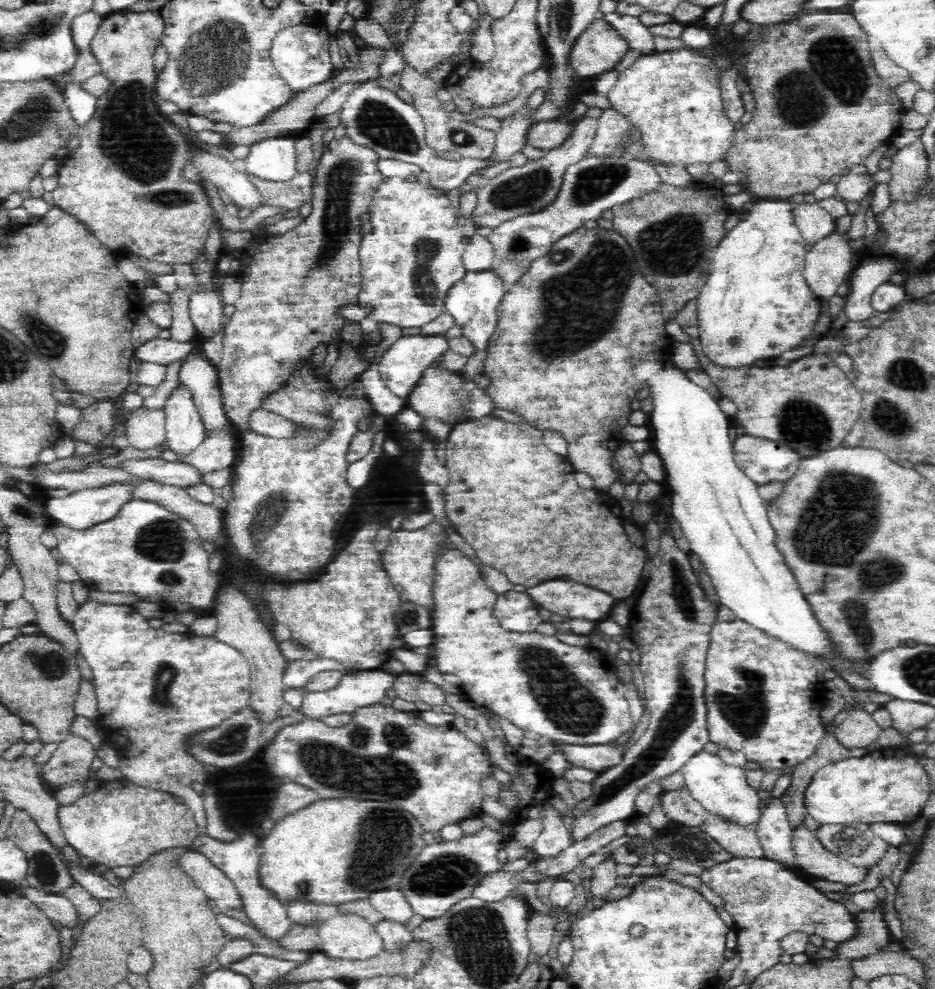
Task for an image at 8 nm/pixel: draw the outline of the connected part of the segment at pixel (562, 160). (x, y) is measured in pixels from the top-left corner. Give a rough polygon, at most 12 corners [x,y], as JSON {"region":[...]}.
{"region":[[598,120],[561,148],[510,167],[476,192],[471,220],[498,228],[556,202],[566,169],[585,157]]}

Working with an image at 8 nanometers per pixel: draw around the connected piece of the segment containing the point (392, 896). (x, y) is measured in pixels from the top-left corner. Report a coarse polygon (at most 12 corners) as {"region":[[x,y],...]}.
{"region":[[397,887],[368,899],[383,920],[404,924],[413,916]]}

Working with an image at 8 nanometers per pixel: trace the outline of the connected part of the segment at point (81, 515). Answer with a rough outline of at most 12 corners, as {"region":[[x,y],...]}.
{"region":[[111,482],[48,496],[50,521],[74,529],[106,523],[134,499],[136,483]]}

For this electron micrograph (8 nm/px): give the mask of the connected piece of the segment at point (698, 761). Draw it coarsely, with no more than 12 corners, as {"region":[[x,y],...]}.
{"region":[[702,750],[679,771],[711,818],[757,833],[766,808],[745,769]]}

